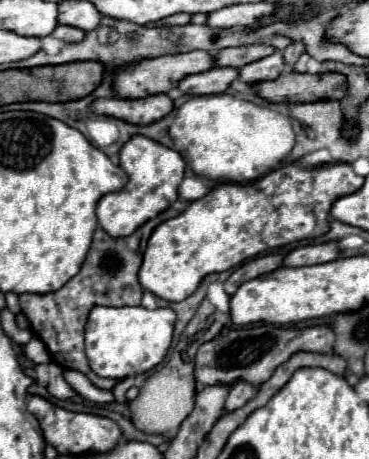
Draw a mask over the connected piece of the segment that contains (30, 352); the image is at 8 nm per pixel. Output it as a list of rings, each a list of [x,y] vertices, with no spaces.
[[[32,337],[32,339],[30,339],[30,343],[24,347],[24,353],[26,353],[26,357],[28,357],[30,361],[34,361],[34,363],[50,363],[50,361],[52,361],[48,349],[44,347],[44,343],[42,343],[38,337]]]

